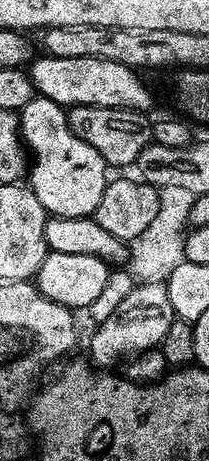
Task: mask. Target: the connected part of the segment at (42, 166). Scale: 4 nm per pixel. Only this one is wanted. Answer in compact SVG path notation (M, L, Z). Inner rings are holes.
M32 101L18 112L18 116L19 134L33 156L29 167L29 186L48 216L78 219L94 216L97 201L101 201L101 193L105 193L109 182L109 168L101 153L97 153L93 145L85 145L85 141L69 129L67 111L61 105Z

